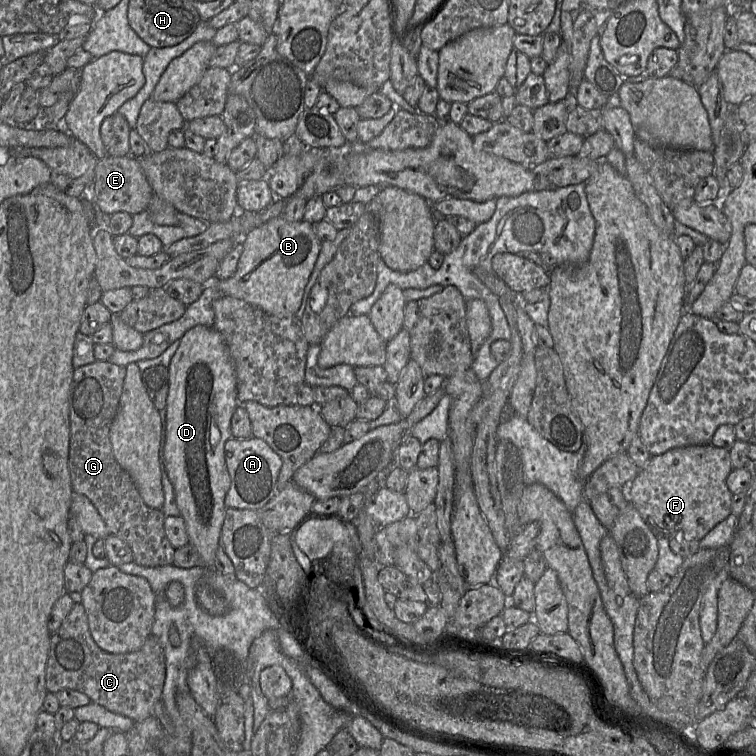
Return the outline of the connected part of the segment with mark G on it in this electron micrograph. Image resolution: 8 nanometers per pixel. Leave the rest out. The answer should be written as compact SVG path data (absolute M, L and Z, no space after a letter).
M96 360L91 364L74 369L69 395L70 445L68 466L73 493L87 497L105 522L110 535L126 542L133 553L133 561L145 567L173 564L175 548L166 537L164 521L166 516L160 509L148 507L140 497L129 476L117 463L109 439L110 427L117 414L126 367L106 361Z

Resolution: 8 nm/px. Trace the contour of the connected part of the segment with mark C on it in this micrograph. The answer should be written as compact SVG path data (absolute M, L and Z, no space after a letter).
M81 603L74 604L59 630L51 635L45 670L45 685L50 693L56 694L64 689L77 690L86 694L91 702L134 722L141 722L152 717L155 704L162 701L165 677L164 652L154 636L150 634L144 645L135 652L105 652L90 634L88 618Z

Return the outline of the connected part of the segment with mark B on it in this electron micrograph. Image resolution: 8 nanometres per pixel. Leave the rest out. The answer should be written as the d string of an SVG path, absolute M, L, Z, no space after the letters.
M282 216L272 218L246 234L235 274L225 280L215 280L215 285L224 295L246 301L270 315L294 317L301 306L305 287L321 250L321 243L314 233L313 224L304 220L290 222Z

